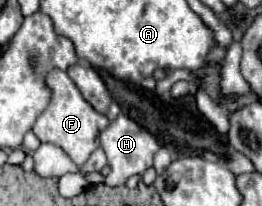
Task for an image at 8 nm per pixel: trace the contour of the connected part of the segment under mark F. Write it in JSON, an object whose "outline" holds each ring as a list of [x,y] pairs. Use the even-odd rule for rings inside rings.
{"outline":[[[58,68],[50,70],[46,76],[46,84],[52,90],[52,100],[48,108],[36,118],[32,132],[38,136],[40,142],[50,142],[62,148],[76,166],[82,166],[88,156],[98,148],[98,112],[82,98],[80,90],[66,72]]]}

